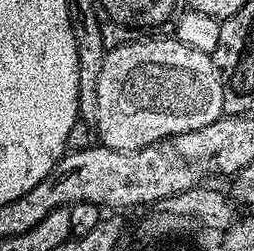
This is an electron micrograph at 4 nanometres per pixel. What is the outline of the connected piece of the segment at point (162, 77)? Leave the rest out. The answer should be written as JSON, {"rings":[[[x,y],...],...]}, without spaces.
{"rings":[[[176,36],[146,37],[144,41],[129,41],[125,45],[114,45],[106,52],[103,59],[103,71],[99,71],[99,88],[95,91],[95,137],[100,144],[106,145],[109,149],[135,151],[148,145],[168,142],[168,137],[180,139],[185,133],[199,131],[199,127],[207,127],[211,123],[215,123],[224,113],[223,83],[212,56],[177,40]]]}

